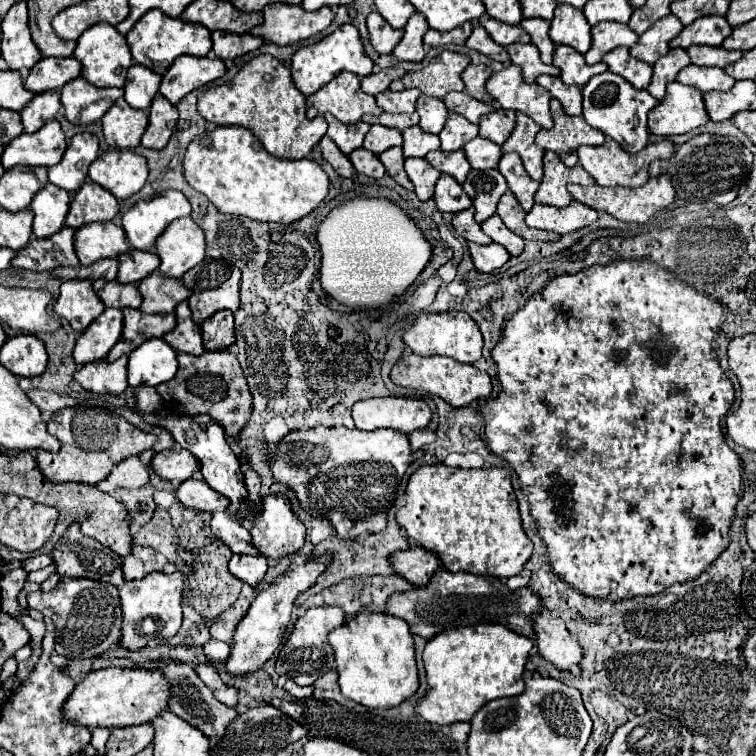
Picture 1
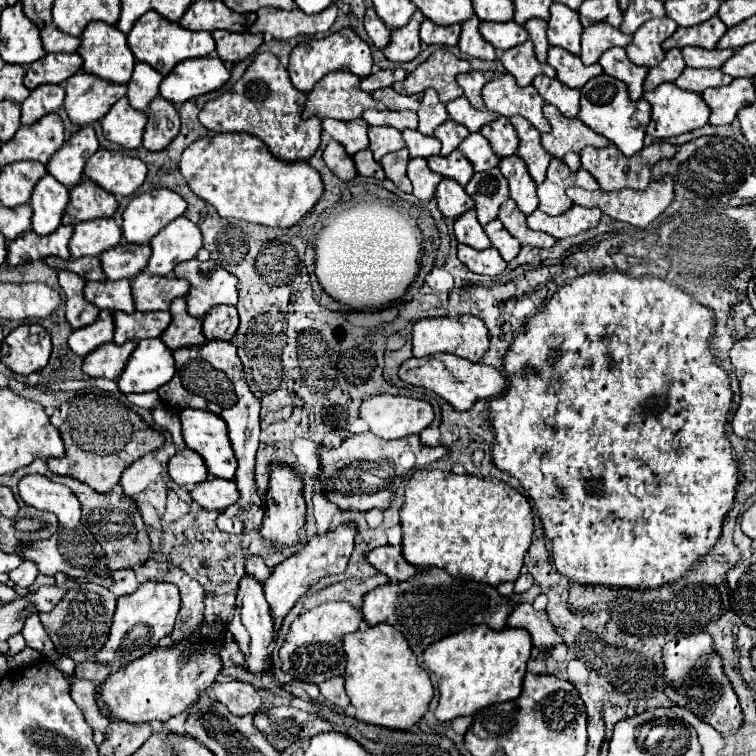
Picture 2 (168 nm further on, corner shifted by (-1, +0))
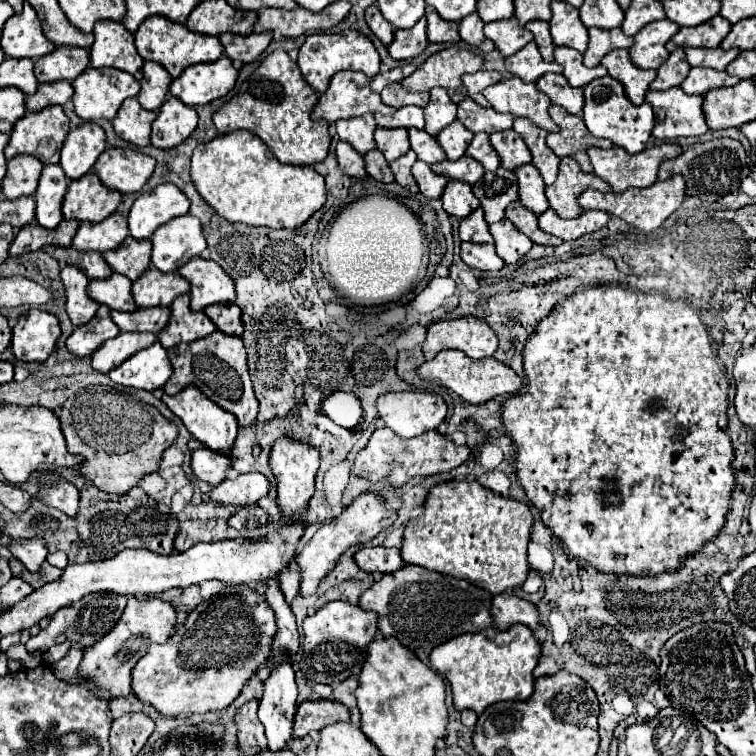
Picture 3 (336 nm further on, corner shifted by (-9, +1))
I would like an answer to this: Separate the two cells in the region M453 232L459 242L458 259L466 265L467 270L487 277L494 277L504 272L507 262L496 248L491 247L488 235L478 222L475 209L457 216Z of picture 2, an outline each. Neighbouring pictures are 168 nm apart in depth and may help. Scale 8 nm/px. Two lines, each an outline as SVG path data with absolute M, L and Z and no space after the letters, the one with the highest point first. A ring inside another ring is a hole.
M475 209L468 210L457 216L453 232L456 235L456 240L461 244L468 244L476 250L491 248L490 239L484 232L483 226L478 222Z
M461 243L457 247L458 259L466 265L466 269L469 271L494 277L506 269L507 262L494 247L476 250L468 244Z

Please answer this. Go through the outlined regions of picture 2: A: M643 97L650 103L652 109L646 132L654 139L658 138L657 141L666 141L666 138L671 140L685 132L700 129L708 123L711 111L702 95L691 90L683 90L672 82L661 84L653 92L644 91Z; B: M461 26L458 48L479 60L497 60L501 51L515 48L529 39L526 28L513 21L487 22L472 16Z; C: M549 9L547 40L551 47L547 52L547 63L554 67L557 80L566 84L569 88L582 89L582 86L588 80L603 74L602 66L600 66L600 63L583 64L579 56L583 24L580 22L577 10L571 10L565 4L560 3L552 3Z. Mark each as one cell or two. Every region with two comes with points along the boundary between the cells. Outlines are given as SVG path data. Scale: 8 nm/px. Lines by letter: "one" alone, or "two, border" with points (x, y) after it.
A: one
B: two, border (480, 20), (478, 25), (479, 33), (498, 53)
C: two, border (551, 47), (558, 45), (578, 55)

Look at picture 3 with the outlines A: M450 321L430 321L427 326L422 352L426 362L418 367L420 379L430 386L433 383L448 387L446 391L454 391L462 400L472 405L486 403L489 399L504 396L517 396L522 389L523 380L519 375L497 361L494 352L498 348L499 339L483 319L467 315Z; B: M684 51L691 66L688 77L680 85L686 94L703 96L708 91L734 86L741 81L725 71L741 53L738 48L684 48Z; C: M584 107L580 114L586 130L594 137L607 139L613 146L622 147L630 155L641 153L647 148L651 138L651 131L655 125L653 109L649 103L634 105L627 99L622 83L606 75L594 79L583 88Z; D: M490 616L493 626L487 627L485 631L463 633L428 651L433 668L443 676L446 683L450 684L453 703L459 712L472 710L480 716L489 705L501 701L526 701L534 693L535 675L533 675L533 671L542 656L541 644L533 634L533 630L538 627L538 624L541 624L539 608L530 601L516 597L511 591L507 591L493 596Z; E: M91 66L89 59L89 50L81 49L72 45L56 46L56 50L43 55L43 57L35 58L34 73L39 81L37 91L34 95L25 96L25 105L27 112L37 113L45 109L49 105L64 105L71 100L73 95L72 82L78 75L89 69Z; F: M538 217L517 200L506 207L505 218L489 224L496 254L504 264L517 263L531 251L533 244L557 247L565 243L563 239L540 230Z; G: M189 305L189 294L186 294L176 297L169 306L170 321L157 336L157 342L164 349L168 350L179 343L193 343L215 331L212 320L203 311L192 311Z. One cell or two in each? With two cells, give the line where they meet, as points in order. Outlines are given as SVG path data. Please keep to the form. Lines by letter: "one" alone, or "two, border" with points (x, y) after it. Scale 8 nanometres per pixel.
A: two, border (493, 356), (474, 358), (462, 350), (445, 348), (439, 350), (427, 360)
B: two, border (691, 67), (710, 66), (714, 69), (724, 70)
C: one
D: two, border (492, 626), (502, 630), (515, 622), (521, 622), (533, 629)
E: two, border (70, 81), (61, 79), (39, 83)
F: two, border (505, 218), (521, 231), (532, 244)
G: one

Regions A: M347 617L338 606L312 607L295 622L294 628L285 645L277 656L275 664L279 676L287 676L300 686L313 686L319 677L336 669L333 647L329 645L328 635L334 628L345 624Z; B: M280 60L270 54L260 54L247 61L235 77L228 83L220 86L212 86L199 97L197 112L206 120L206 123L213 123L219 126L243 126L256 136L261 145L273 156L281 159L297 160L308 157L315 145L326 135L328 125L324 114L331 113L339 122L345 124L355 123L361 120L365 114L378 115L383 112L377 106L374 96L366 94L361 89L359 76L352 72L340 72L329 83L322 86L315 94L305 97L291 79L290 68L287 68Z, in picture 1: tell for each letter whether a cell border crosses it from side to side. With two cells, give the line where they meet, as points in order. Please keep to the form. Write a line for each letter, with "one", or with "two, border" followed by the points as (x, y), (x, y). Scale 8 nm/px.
A: one
B: two, border (306, 97), (306, 116), (312, 118), (319, 113), (323, 115)

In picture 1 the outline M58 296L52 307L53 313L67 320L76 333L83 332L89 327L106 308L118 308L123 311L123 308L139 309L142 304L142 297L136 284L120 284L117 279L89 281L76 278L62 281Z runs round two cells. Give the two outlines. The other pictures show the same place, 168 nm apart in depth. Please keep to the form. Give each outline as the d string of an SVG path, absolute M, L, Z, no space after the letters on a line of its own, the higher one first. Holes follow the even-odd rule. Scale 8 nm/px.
M88 279L62 281L58 296L53 313L67 320L76 333L83 332L106 309Z
M98 279L92 281L92 285L95 294L106 308L118 308L123 311L123 308L139 309L142 304L142 297L136 284L120 284L117 279Z

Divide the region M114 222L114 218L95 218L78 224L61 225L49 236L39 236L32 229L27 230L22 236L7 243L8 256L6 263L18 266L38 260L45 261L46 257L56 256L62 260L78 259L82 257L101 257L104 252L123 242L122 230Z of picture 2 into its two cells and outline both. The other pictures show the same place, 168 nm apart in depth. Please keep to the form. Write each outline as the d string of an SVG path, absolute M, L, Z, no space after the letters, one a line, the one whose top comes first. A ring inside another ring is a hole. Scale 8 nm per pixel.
M95 218L74 225L68 244L71 259L101 257L104 252L123 242L122 230L114 218Z
M61 225L49 236L39 236L32 229L22 236L7 243L8 256L6 263L18 266L38 260L45 261L46 257L56 256L62 260L71 260L68 244L72 239L74 225Z

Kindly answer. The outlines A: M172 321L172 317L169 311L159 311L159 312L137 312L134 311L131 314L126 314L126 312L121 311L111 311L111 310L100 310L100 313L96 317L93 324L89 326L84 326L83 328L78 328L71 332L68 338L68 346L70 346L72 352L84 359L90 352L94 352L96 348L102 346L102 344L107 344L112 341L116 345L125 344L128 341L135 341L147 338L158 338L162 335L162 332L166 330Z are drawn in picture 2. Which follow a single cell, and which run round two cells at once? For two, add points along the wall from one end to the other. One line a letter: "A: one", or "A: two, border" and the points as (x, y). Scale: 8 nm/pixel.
A: two, border (113, 311), (114, 326), (113, 340)

